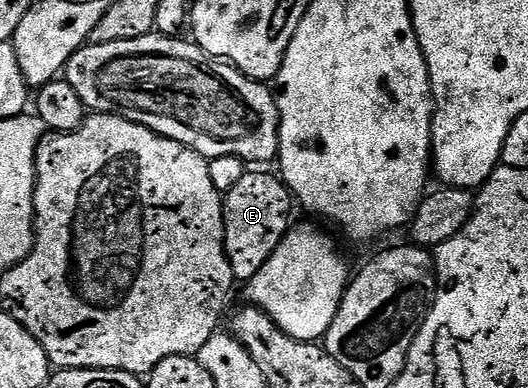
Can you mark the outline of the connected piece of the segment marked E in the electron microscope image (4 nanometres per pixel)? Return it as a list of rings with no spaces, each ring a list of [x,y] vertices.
[[[247,170],[231,191],[225,192],[222,212],[226,222],[226,256],[232,265],[235,280],[249,281],[264,269],[264,261],[272,253],[292,226],[290,220],[290,190],[277,174],[265,175],[265,170]]]

